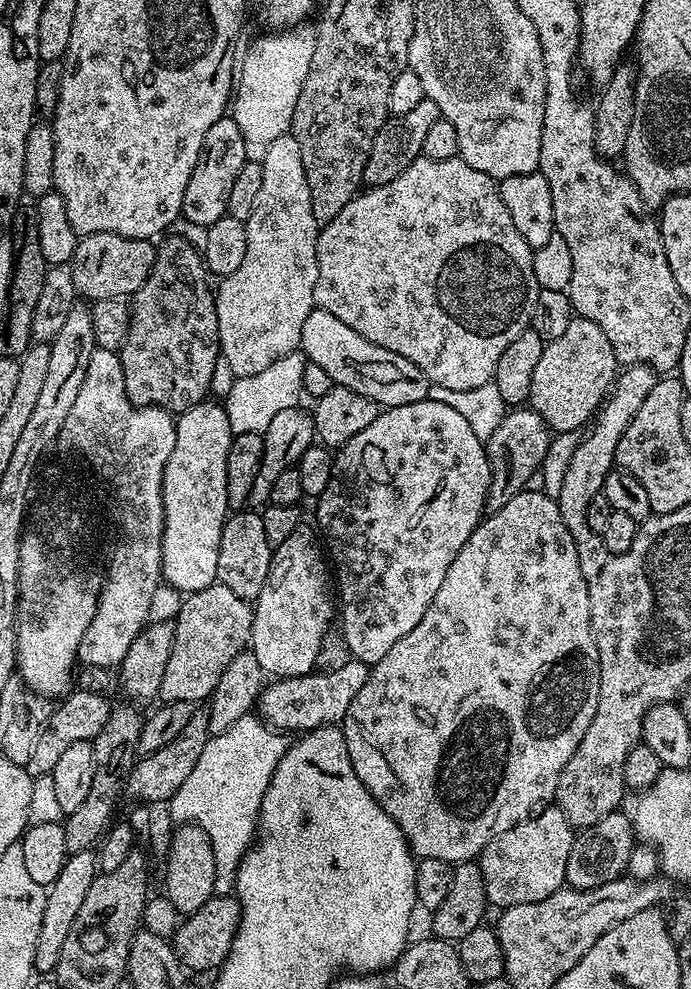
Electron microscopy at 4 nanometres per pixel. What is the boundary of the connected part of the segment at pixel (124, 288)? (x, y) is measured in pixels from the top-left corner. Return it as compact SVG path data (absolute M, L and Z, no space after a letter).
M113 232L80 236L71 263L77 293L88 302L130 298L150 274L152 263L156 260L156 250L157 245L152 240L126 238Z

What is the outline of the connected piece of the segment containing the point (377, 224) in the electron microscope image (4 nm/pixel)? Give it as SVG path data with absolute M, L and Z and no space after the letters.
M423 158L410 162L394 182L386 182L377 188L361 191L342 211L319 229L316 238L316 257L318 258L318 282L314 286L313 305L346 322L350 330L362 334L366 342L374 342L374 346L382 346L382 350L394 350L394 354L402 354L422 374L426 374L429 385L441 384L446 390L475 390L478 386L493 383L496 378L498 358L502 358L502 350L518 338L518 334L529 331L534 302L540 293L538 282L534 278L532 265L533 249L518 234L514 226L514 218L510 218L510 210L506 210L506 202L502 202L497 181L491 176L482 174L482 170L474 170L466 161L425 160Z

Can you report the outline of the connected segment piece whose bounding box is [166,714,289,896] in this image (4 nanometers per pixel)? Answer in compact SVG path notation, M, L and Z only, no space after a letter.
M249 714L238 718L238 722L230 726L230 730L217 736L209 736L194 770L190 770L186 782L182 782L182 786L178 786L171 800L167 801L166 808L169 814L176 819L177 825L197 824L199 828L206 830L214 846L215 895L227 896L233 891L236 867L240 864L240 858L247 854L258 835L258 821L264 791L266 786L270 786L270 778L288 746L289 741L277 729L261 722L255 715Z

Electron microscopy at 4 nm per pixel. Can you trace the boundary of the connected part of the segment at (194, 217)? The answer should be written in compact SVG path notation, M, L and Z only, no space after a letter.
M225 114L221 120L214 122L214 126L210 126L206 142L202 142L202 154L198 154L194 174L190 174L190 182L186 182L186 194L182 194L181 217L208 229L214 222L218 222L218 218L227 216L234 181L242 171L242 166L247 163L245 143L238 124L231 115Z

